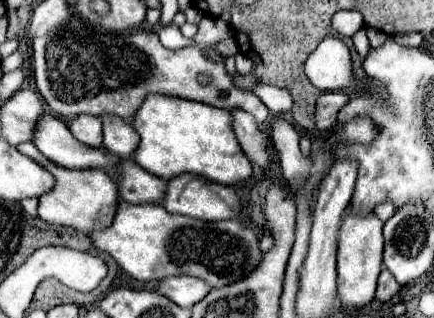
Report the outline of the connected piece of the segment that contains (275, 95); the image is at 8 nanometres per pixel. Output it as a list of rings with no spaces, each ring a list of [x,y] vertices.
[[[256,85],[254,93],[262,99],[262,103],[270,109],[272,117],[280,117],[292,107],[292,97],[286,89],[272,87],[272,85]]]

